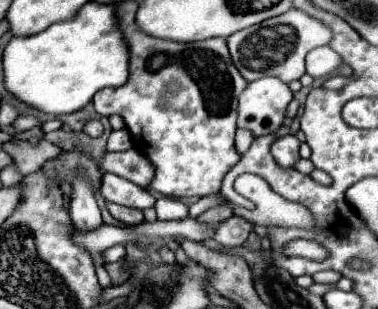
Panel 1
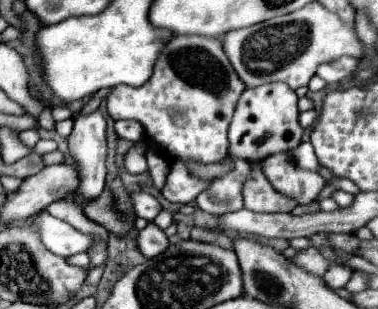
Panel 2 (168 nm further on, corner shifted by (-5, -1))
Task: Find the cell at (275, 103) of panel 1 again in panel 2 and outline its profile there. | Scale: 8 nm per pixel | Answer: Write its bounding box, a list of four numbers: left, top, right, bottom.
[228,82,304,162]

